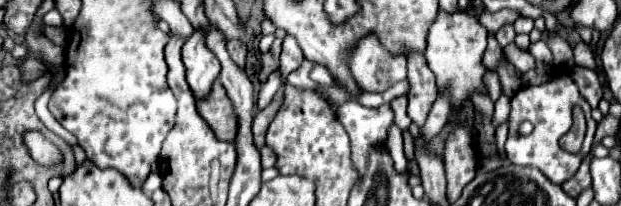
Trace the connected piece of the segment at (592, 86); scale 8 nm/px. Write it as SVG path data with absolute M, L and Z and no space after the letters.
M575 66L571 70L571 78L575 80L575 84L579 86L579 92L581 96L591 104L591 108L597 108L601 96L603 96L603 90L601 90L601 82L597 78L597 74L591 70L591 68L581 68L581 66Z

